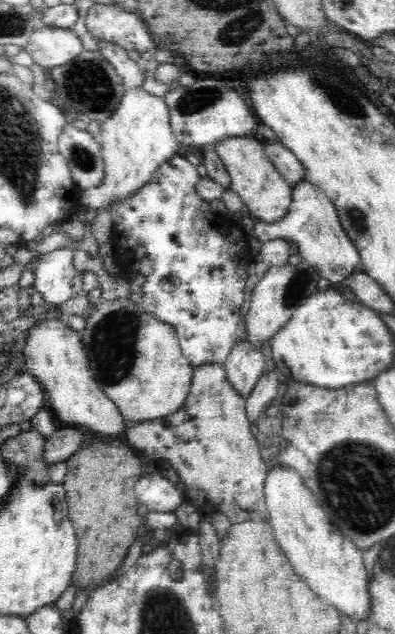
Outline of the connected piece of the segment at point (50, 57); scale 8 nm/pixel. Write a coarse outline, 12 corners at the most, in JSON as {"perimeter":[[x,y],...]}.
{"perimeter":[[37,26],[21,47],[47,72],[84,50],[72,29]]}

